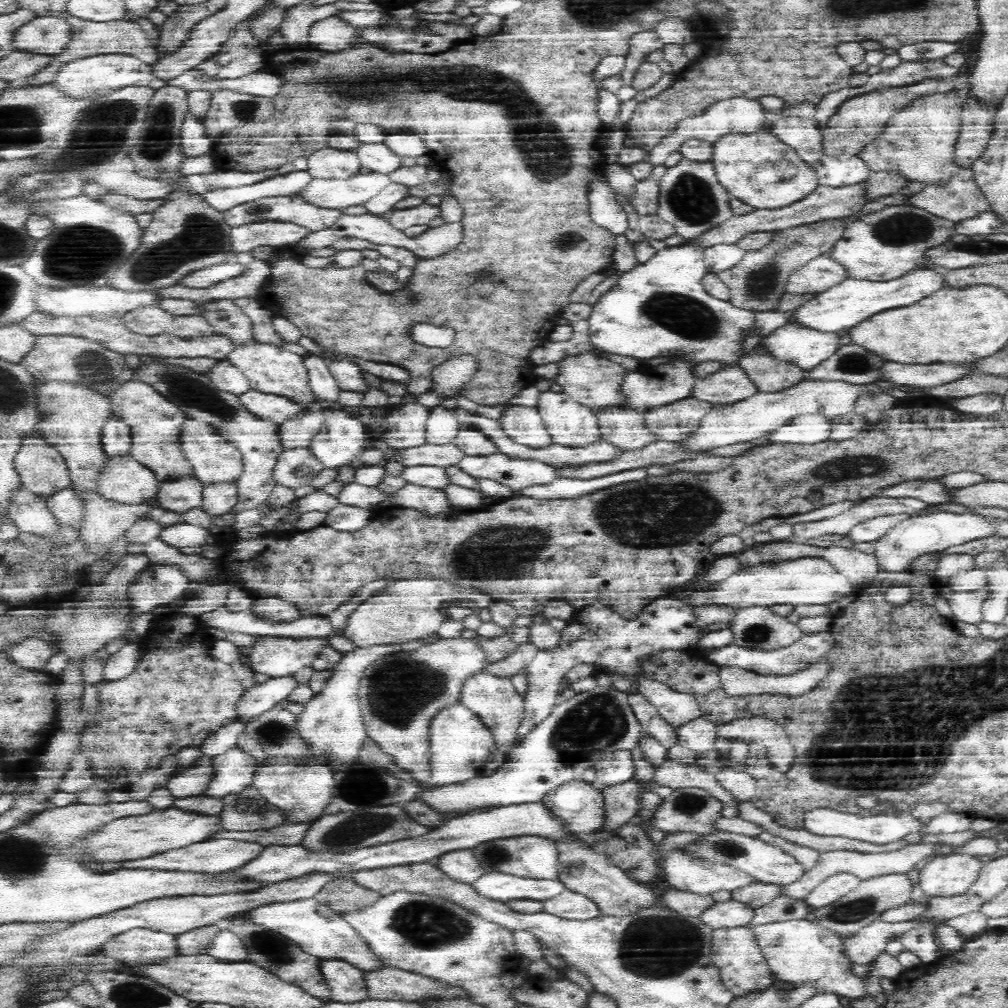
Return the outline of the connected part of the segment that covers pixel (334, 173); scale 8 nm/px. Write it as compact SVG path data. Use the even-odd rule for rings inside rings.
M325 148L307 158L307 171L314 179L347 179L360 172L363 164L356 151Z

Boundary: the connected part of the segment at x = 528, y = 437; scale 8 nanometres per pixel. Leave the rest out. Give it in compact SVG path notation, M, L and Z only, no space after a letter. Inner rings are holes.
M512 408L499 420L503 431L514 441L534 448L546 448L553 444L546 423L537 408Z

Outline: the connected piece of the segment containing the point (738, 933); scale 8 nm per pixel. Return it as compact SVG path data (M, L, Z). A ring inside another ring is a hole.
M750 923L714 929L711 957L719 968L726 988L736 996L750 992L754 988L764 988L766 984L773 981L771 966L768 964L763 948L758 943L755 927Z

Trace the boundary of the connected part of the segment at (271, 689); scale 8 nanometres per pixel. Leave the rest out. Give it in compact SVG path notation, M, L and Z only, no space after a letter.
M292 675L271 677L266 682L254 685L239 702L239 719L251 721L278 702L284 702L297 685Z

